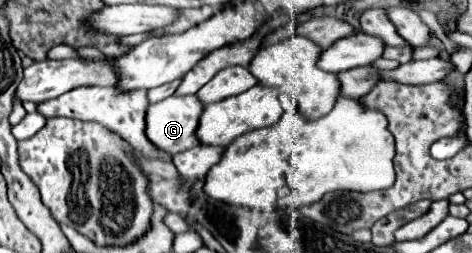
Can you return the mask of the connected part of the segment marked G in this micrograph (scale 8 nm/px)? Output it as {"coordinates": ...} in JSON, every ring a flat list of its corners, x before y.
{"coordinates":[[169,96,157,104,149,104,145,114,145,134,155,148,171,156,185,152,199,144,195,138,195,128,199,124,201,110,203,110,203,104,195,96]]}

